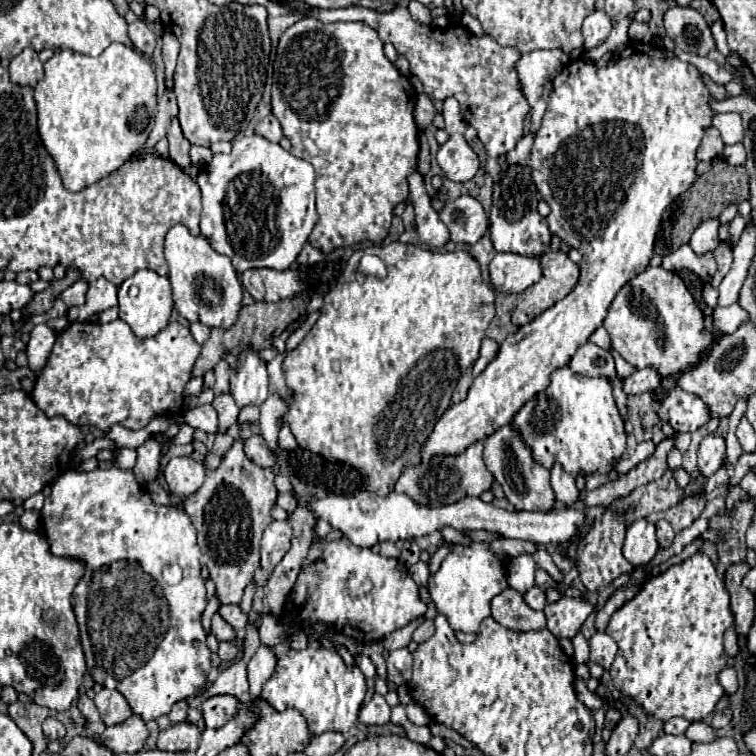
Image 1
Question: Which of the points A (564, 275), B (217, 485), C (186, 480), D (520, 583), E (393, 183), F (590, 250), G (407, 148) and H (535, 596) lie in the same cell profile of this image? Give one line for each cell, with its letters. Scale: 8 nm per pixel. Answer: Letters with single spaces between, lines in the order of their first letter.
A
B
C
D
E G
F
H

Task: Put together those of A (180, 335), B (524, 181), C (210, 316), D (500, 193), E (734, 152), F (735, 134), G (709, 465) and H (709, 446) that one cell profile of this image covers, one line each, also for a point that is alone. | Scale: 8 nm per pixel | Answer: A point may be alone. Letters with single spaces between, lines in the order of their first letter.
A
B D
C
E
F
G H

